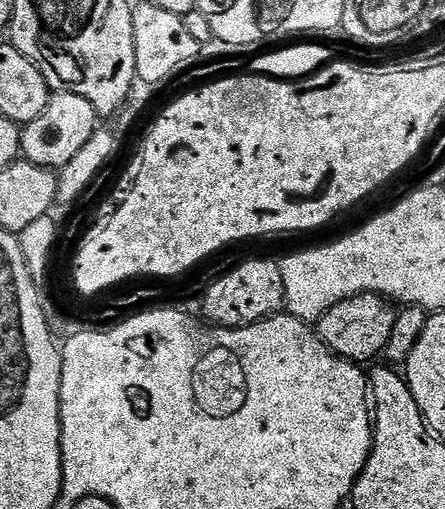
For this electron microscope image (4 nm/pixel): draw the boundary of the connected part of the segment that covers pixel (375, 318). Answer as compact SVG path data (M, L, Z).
M372 292L358 294L346 302L338 302L338 306L334 306L318 321L320 341L331 352L363 365L364 360L372 360L387 349L397 315L397 305L387 296L375 296Z

